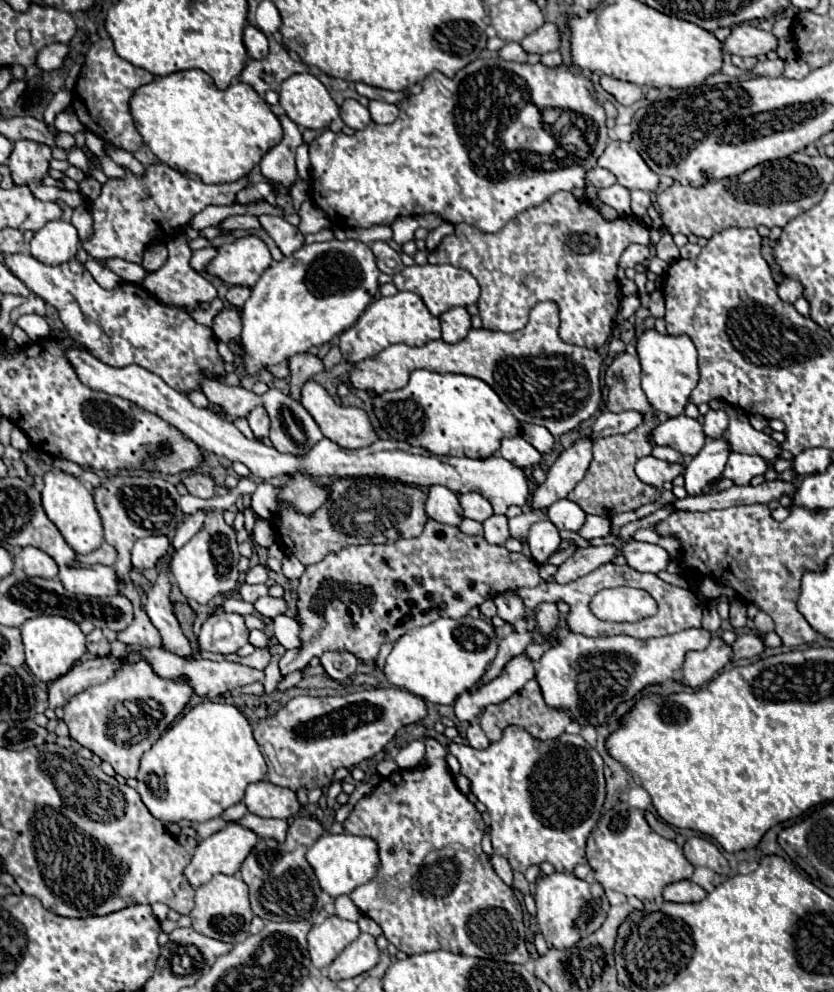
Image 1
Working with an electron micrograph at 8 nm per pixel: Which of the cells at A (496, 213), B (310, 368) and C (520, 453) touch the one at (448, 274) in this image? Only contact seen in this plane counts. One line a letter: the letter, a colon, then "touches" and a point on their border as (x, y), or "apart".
A: apart
B: apart
C: apart

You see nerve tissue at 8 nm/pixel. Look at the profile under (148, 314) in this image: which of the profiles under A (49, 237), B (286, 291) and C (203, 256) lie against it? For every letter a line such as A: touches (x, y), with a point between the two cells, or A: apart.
A: touches (46, 263)
B: apart
C: apart

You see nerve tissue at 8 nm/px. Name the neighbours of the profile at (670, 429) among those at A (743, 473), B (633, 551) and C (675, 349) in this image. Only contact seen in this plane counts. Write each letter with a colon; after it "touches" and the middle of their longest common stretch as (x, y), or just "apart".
A: apart
B: apart
C: touches (672, 417)

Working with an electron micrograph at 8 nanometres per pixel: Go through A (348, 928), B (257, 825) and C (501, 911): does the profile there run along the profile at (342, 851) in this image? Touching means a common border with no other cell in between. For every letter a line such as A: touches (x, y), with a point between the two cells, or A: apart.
A: apart
B: apart
C: touches (378, 856)

